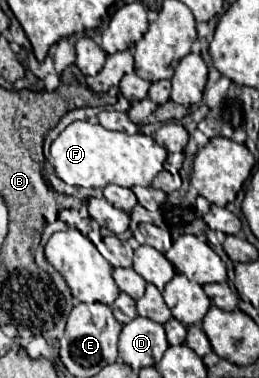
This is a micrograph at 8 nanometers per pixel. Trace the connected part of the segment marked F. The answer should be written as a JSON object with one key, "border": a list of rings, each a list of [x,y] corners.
{"border":[[[73,122],[69,124],[57,140],[51,144],[49,164],[55,174],[73,186],[85,188],[105,188],[107,184],[117,184],[123,188],[149,186],[151,180],[163,170],[167,150],[159,146],[151,136],[145,134],[125,134],[105,130],[101,124]]]}

